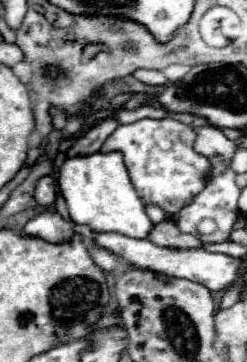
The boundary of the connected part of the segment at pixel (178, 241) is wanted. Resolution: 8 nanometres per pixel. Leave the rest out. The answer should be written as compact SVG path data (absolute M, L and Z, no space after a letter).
M162 221L152 225L148 237L150 243L158 245L158 247L174 247L174 249L184 249L184 247L200 247L202 241L198 241L196 237L186 237L182 233L178 233L176 225L172 221Z

